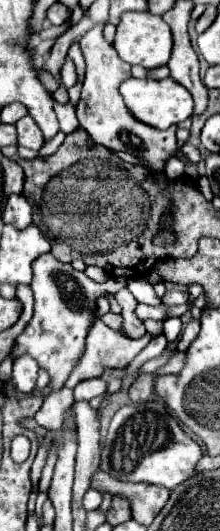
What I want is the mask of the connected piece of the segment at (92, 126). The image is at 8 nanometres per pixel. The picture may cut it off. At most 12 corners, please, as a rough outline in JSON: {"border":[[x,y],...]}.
{"border":[[104,24],[80,38],[86,78],[80,126],[96,144],[130,152],[154,172],[178,150],[176,128],[126,112],[132,76]]}

